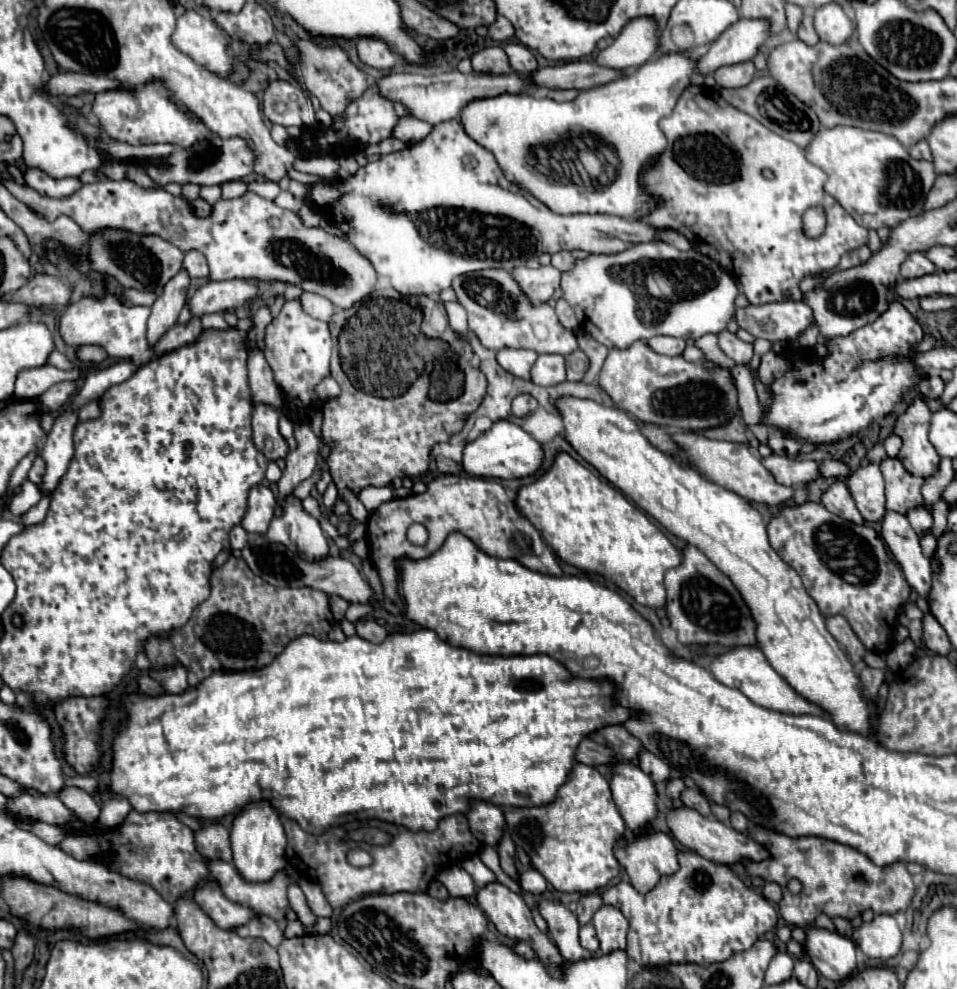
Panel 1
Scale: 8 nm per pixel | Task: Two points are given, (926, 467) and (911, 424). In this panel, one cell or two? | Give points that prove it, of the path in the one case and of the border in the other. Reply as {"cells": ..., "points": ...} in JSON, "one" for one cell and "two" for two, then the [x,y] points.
{"cells":"one","points":[[916,446]]}

